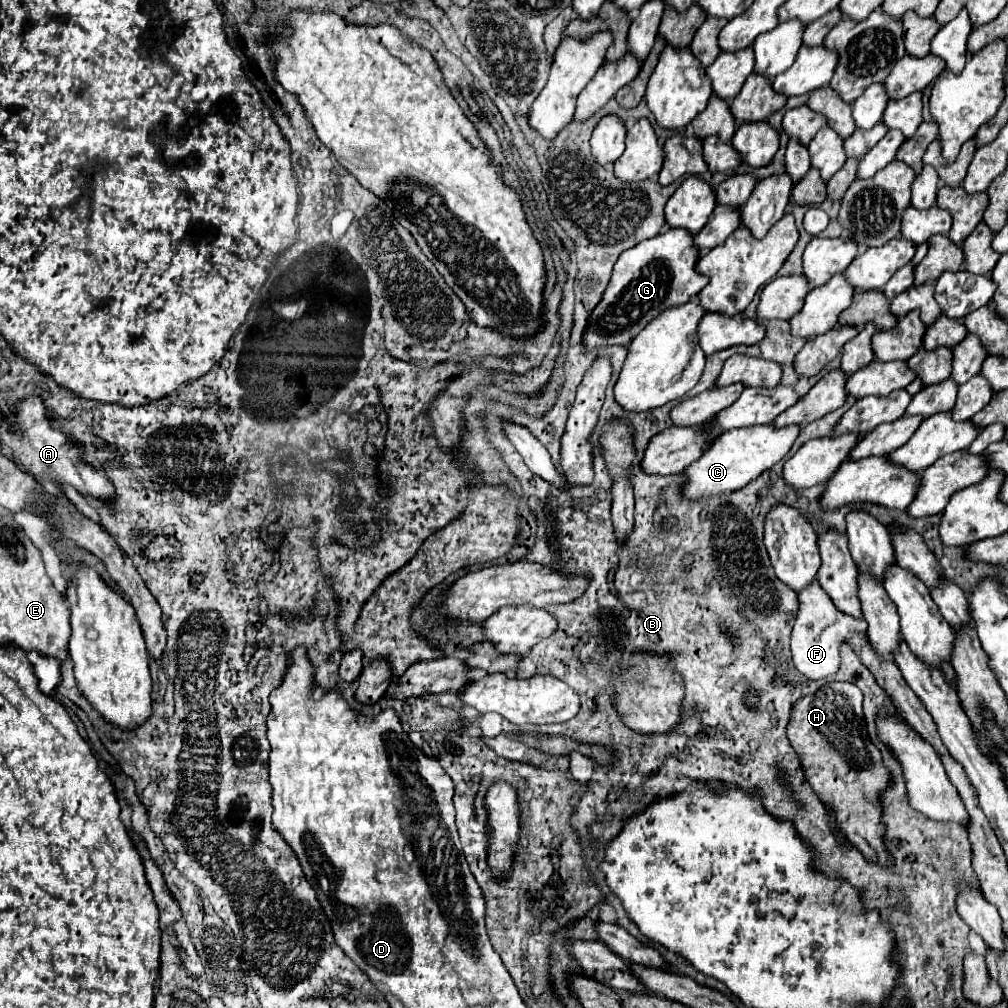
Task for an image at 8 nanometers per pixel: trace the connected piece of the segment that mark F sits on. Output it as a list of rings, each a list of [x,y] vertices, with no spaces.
[[[816,581],[798,593],[798,601],[800,607],[790,635],[792,663],[808,679],[830,677],[840,667],[840,651],[838,651],[840,645],[844,645],[844,639],[848,639],[854,633],[866,633],[866,621],[854,619],[852,615],[838,611],[834,603],[828,599],[826,591],[822,591],[822,587],[818,587]]]

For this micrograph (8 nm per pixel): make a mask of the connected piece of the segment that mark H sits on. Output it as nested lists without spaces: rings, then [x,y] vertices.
[[[822,681],[818,691],[798,699],[790,713],[788,739],[802,759],[806,779],[820,797],[820,801],[836,813],[838,827],[874,863],[890,863],[886,847],[882,847],[882,835],[886,825],[882,823],[880,793],[890,783],[890,771],[882,763],[882,753],[870,741],[866,731],[866,719],[862,713],[862,691],[844,681]]]

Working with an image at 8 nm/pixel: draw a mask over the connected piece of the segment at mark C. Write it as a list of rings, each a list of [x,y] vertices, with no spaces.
[[[772,423],[726,431],[704,451],[704,455],[696,463],[692,463],[684,471],[684,475],[688,477],[688,483],[682,487],[682,493],[690,499],[732,493],[744,487],[754,477],[758,477],[760,473],[764,473],[766,469],[770,469],[772,465],[776,465],[792,449],[798,435],[800,435],[800,425],[774,427]]]

